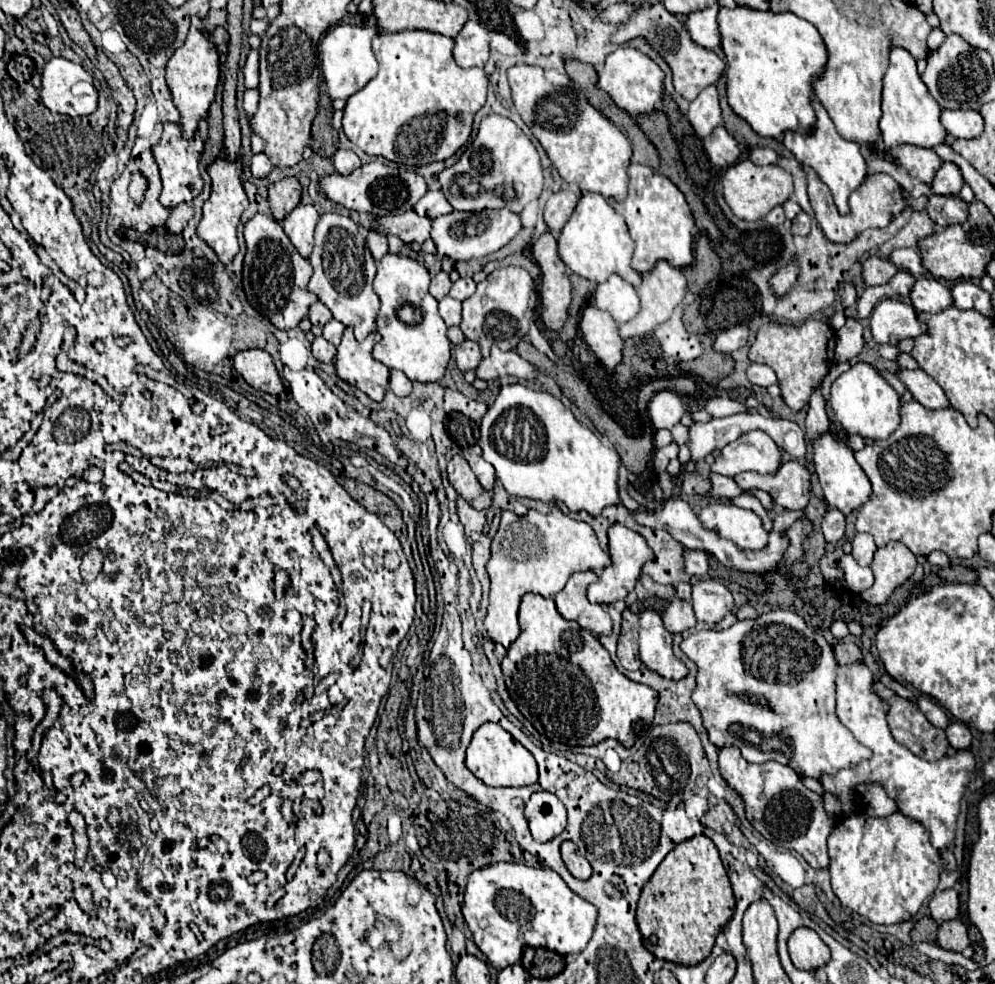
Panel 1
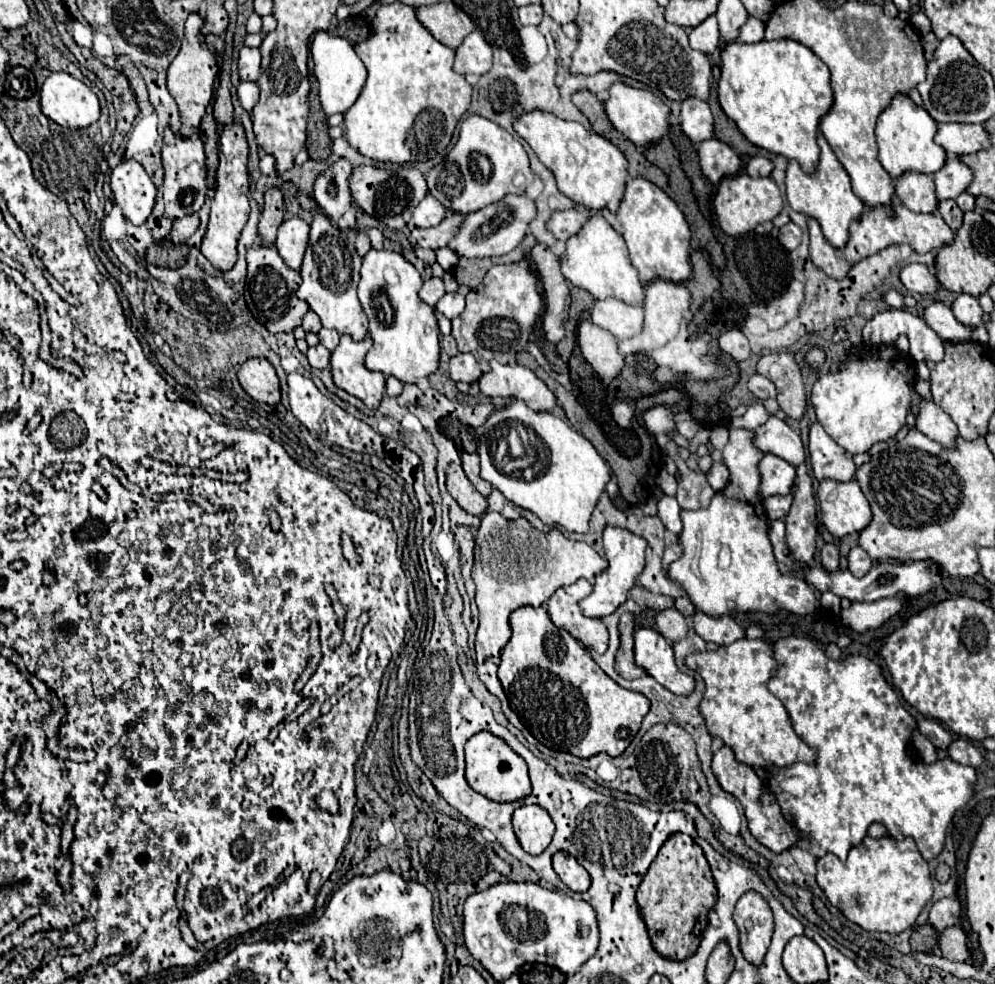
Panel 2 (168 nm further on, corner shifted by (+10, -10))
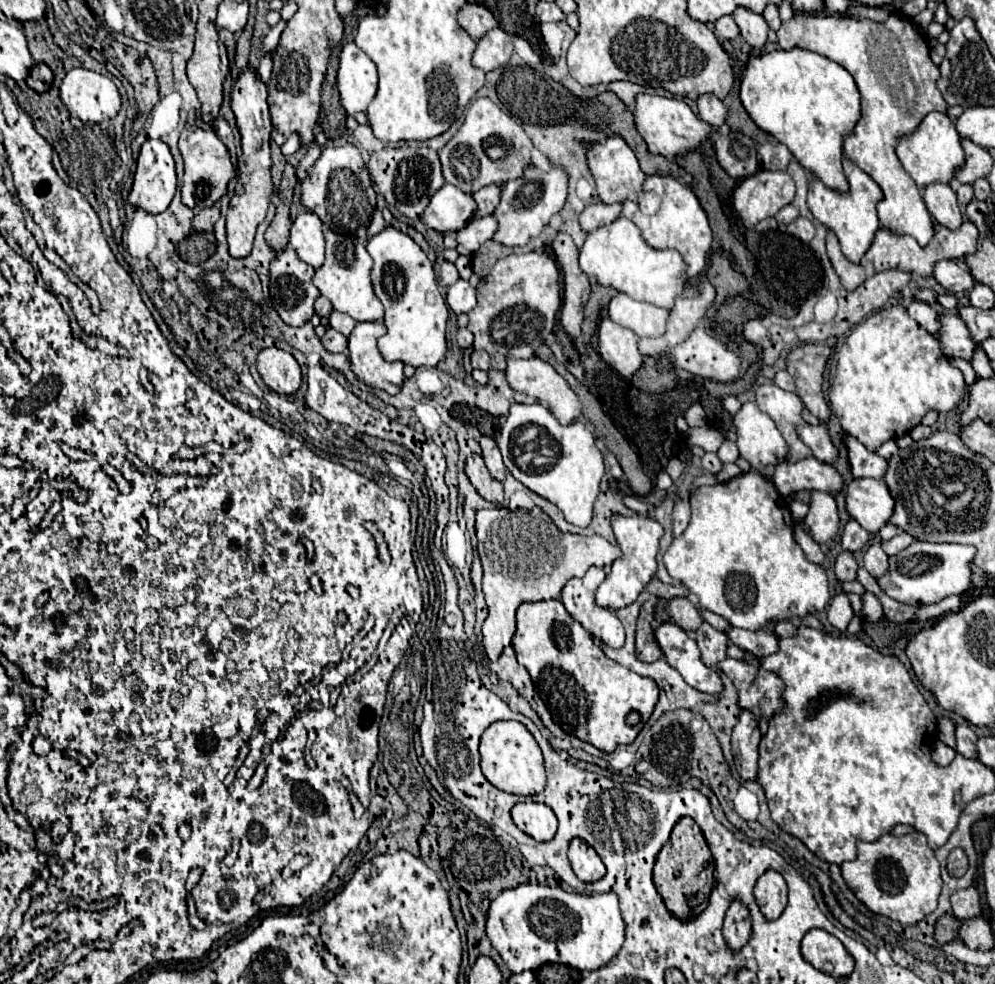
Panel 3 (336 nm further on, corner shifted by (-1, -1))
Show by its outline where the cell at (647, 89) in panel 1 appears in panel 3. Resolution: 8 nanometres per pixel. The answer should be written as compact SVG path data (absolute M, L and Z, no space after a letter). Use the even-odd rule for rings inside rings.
M640 94L636 98L634 120L640 136L648 144L648 150L664 158L676 158L696 150L712 132L718 130L714 126L706 126L706 122L702 122L682 98L664 98L664 96L650 96L650 94Z

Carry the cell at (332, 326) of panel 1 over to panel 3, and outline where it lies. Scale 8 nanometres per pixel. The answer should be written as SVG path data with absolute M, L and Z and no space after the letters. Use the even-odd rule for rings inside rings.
M332 312L330 314L330 326L334 328L334 330L338 330L338 332L342 332L344 336L350 336L350 332L354 330L354 326L356 326L356 320L354 318L350 318L348 314L342 314L342 312Z

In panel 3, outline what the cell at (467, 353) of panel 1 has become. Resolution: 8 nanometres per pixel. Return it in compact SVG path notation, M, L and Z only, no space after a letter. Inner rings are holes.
M474 350L472 354L472 368L478 368L478 370L488 370L490 368L490 356L482 350Z

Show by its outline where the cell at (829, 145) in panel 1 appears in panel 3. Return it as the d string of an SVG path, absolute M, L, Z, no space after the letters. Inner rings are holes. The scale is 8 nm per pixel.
M844 158L844 172L846 172L846 178L850 182L850 192L840 194L840 192L826 188L820 180L812 180L810 190L808 190L808 208L820 224L824 224L828 230L832 230L838 236L838 242L842 246L844 256L850 262L858 264L862 254L866 254L866 250L874 242L874 234L880 228L876 204L882 200L882 190L866 172L862 172L848 158Z

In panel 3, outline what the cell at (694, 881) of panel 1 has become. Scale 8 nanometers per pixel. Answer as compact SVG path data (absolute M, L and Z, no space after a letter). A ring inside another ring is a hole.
M682 818L672 834L670 840L664 844L656 858L654 866L654 884L664 898L668 910L676 914L678 918L688 918L690 912L690 896L704 894L704 898L710 896L712 884L714 884L714 858L710 854L710 848L698 828L698 824L692 818Z

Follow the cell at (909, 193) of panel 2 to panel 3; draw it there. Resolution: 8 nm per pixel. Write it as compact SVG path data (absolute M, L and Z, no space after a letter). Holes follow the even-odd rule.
M930 184L924 188L922 198L926 202L926 208L934 216L934 220L950 230L958 230L962 224L962 212L960 204L956 200L956 194L948 184Z

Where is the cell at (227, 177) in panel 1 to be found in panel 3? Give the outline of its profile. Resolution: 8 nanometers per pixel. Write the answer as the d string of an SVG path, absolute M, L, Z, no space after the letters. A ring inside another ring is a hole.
M248 64L244 72L238 74L234 88L232 88L232 110L236 114L236 124L242 136L242 156L238 160L240 168L240 180L234 190L234 196L230 200L228 218L226 218L226 230L228 230L228 244L230 254L234 258L244 258L252 252L252 242L256 228L266 218L270 196L274 192L272 176L270 176L270 132L272 132L272 120L266 104L266 84L258 78L258 72Z

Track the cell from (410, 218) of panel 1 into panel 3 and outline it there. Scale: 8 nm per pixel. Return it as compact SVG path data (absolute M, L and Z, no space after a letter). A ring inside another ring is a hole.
M484 186L482 190L474 192L472 196L474 196L474 200L478 202L478 210L476 210L476 216L474 216L474 218L478 218L478 216L488 216L488 214L498 206L498 202L500 202L500 192L502 192L500 186Z

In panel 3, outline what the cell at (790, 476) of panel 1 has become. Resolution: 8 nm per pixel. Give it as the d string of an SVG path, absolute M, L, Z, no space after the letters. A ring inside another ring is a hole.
M844 436L844 442L848 446L848 456L850 456L850 466L852 466L852 476L854 478L884 478L888 460L878 456L876 452L866 450L856 438Z

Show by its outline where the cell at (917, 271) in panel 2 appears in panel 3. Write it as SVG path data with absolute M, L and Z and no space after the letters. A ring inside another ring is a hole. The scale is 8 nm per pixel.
M954 260L938 262L936 270L934 270L934 278L952 294L972 290L974 284L976 284L976 280L972 278L970 270L964 264L954 262Z

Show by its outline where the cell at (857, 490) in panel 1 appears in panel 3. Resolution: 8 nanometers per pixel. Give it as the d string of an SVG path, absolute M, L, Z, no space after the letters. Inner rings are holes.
M860 478L846 486L846 508L862 528L876 534L894 514L894 496L886 482Z

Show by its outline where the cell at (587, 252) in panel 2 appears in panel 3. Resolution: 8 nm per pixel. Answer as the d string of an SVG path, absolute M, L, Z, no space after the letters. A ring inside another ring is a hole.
M620 216L610 226L602 226L588 234L580 250L580 268L588 278L600 286L616 288L632 296L634 300L672 310L676 298L696 298L698 284L690 282L686 276L686 262L678 250L654 250L642 238L642 232L634 222Z

